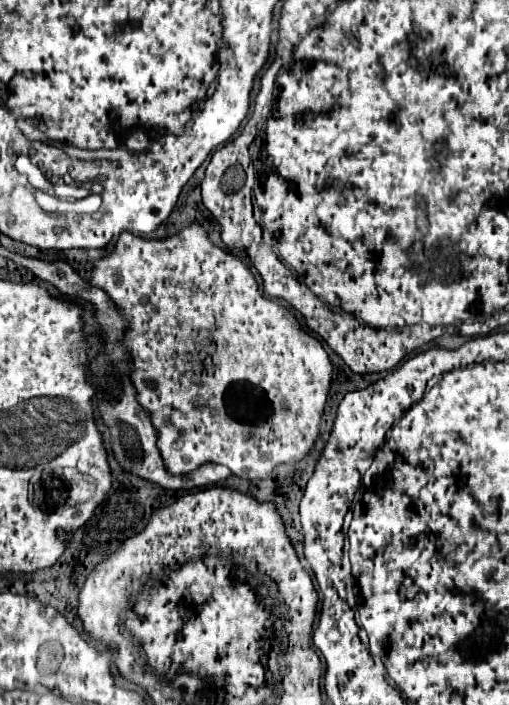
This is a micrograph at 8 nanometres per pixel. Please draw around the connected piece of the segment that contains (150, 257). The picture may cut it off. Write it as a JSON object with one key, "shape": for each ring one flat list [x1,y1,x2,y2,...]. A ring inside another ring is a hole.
{"shape":[[191,225,183,231,179,231,175,237,161,239,161,241,147,241,133,233,123,233,117,241,115,251,111,255,95,261,91,285,107,291,107,295,117,303,117,307,129,319,129,331,127,331,123,343,127,345,127,349,133,355,133,361,135,361,135,371,131,373,131,379,133,379,133,385,137,387,139,403,147,411,151,411,153,425,159,429,157,447,161,449,161,455,165,459,169,473,185,475,189,471,195,471,203,463,211,461,211,463,225,465,237,477,251,481,251,479,265,479,279,463,295,463,309,453,309,449,313,447,313,443,319,437,319,423,321,423,325,399,329,393,329,381,331,381,331,361,329,361,325,349,321,347,321,343,317,339,313,339,311,335,307,335,305,331,301,331,299,323,291,317,291,313,287,309,279,307,279,303,273,299,263,299,263,293,259,291,249,267,235,255,229,255,227,251,215,247,209,241,207,231,203,227],[209,345,217,347,215,353,211,353,211,355,207,353]]}

